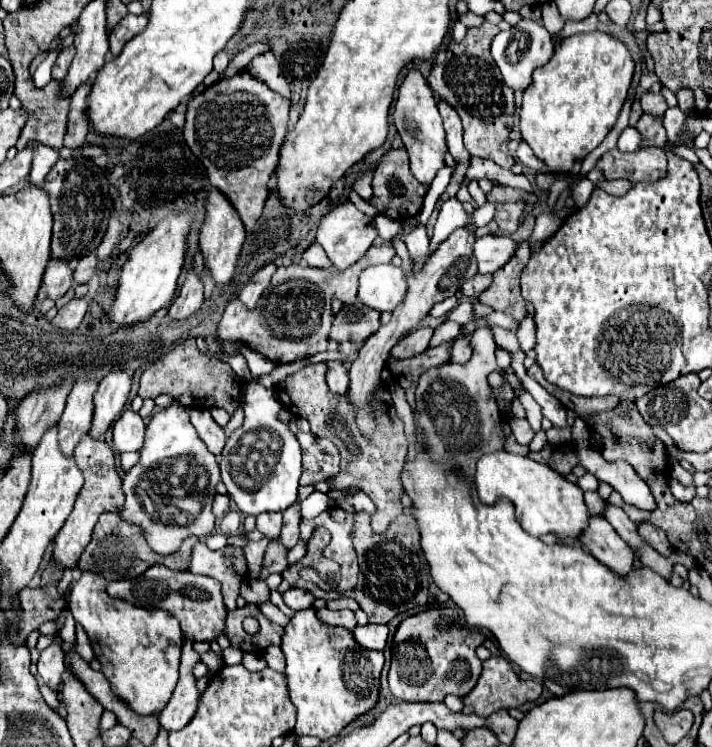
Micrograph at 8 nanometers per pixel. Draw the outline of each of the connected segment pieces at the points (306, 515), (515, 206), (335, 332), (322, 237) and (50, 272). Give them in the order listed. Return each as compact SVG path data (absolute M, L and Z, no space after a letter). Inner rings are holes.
M314 491L305 501L299 503L299 513L301 513L301 519L313 519L315 515L319 515L329 507L331 507L329 497L325 493Z
M503 203L497 205L497 213L493 221L499 225L503 233L513 233L519 227L519 217L525 209L525 203Z
M345 305L333 319L331 339L337 343L357 341L363 343L379 329L379 311L367 309L365 305Z
M349 199L339 203L335 209L331 209L319 223L317 229L317 243L325 249L327 257L331 259L331 263L337 269L347 269L349 265L353 265L357 259L363 257L363 253L371 247L373 239L377 237L377 229L373 227L375 221L371 217L367 217L365 213L361 213Z
M51 259L51 263L45 269L45 275L43 275L45 297L51 301L57 301L59 297L65 295L65 291L71 287L71 283L73 283L71 265L67 265L67 261Z

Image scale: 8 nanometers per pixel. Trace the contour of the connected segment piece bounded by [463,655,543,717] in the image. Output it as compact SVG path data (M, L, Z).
M497 655L497 657L489 657L487 661L483 661L483 673L479 677L479 683L467 697L463 697L463 701L465 701L465 705L471 705L475 713L479 713L481 717L487 717L495 709L511 709L511 707L519 707L527 701L535 701L541 695L541 689L543 689L543 685L539 681L521 681L515 675L509 661L503 655Z

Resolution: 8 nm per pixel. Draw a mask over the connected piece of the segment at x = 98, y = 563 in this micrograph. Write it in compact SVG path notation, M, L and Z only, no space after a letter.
M101 513L99 521L93 529L93 537L91 543L85 547L85 551L81 553L79 559L79 569L81 571L93 571L93 573L101 573L107 581L117 581L117 579L133 579L139 577L141 573L145 573L151 565L167 565L169 569L175 571L187 571L189 569L189 559L191 559L191 549L197 543L197 537L189 537L187 541L183 541L181 551L173 553L173 555L159 555L155 553L145 541L143 541L143 533L139 533L139 527L135 525L127 525L127 521L123 521L121 517L117 517L117 513Z

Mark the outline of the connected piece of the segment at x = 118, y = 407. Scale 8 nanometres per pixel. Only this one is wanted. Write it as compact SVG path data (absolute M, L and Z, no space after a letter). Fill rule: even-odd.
M127 371L109 373L97 387L93 397L93 421L91 421L91 437L99 439L107 433L111 423L121 415L127 395L131 389L131 375Z

